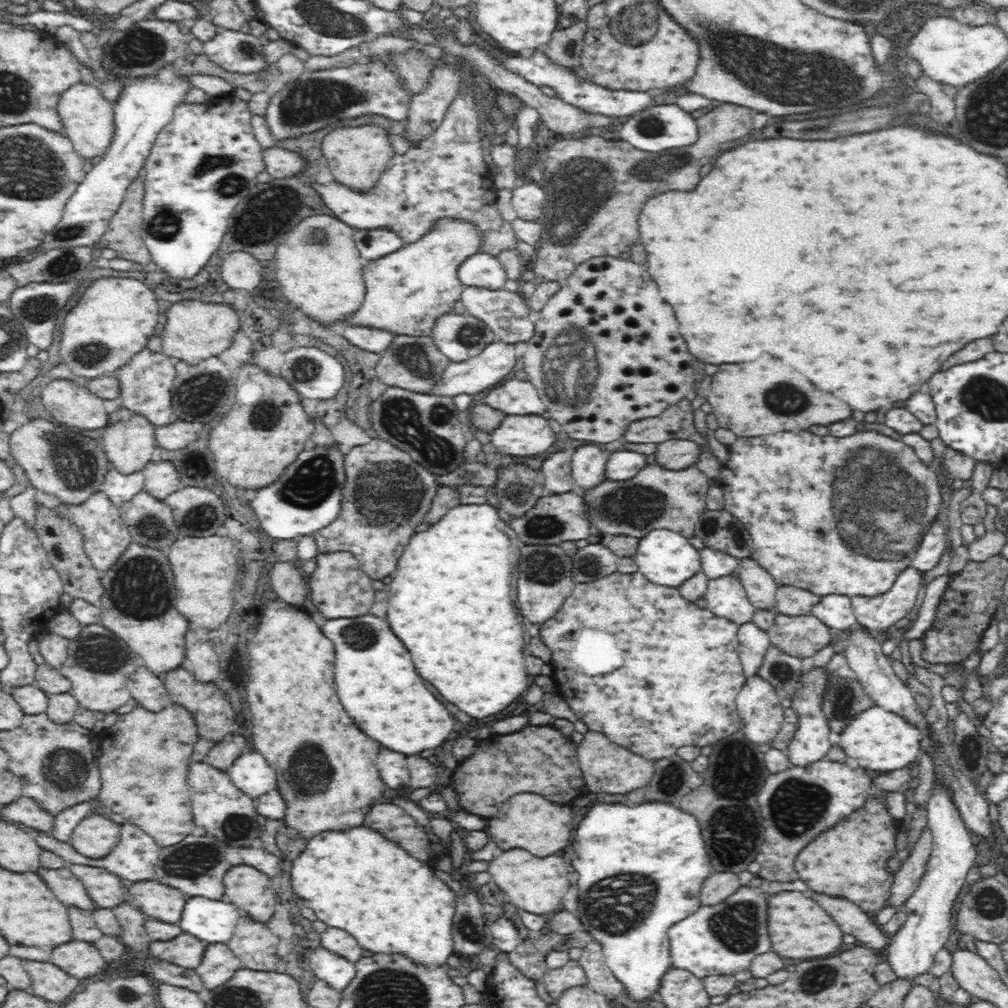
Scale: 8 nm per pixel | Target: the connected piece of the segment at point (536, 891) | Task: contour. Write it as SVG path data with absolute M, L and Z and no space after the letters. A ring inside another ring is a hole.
M522 848L503 851L489 863L491 880L505 892L506 899L526 912L548 915L549 912L559 910L562 898L568 890L568 870L566 862L560 856L546 856L536 858L531 852Z

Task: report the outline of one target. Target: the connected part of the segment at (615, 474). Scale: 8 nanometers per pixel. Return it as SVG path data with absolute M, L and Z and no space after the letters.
M614 451L609 453L606 463L606 479L613 481L625 481L634 478L648 465L645 454L635 451Z

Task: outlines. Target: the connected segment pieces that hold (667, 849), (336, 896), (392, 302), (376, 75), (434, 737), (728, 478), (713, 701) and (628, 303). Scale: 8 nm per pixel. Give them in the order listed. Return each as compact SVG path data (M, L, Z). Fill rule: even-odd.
M666 801L643 802L642 804L636 804L636 806L626 806L626 804L594 804L586 812L586 816L582 818L582 822L578 824L578 828L574 832L574 840L568 846L568 854L570 854L570 860L572 860L572 864L576 868L576 872L580 874L580 878L578 878L580 906L577 906L575 913L581 920L582 929L590 933L602 945L606 964L610 968L610 971L614 973L614 977L625 987L630 999L636 998L636 1001L642 1002L650 999L652 996L655 997L658 988L660 988L662 976L672 967L667 932L673 924L694 914L703 905L702 901L700 901L702 884L704 884L704 880L708 876L715 872L712 864L710 864L708 852L706 852L706 844L702 840L702 830L700 830L698 817L694 813L690 813L686 808L683 808L681 804L672 804Z
M354 826L354 828L348 828L348 830L319 832L316 836L309 838L307 842L308 846L300 854L300 858L296 858L296 860L288 865L291 871L291 886L299 898L310 902L310 908L316 912L319 920L326 922L328 927L348 930L350 934L354 934L358 938L358 942L364 947L364 950L369 950L370 953L406 952L408 956L412 957L414 961L418 961L418 963L432 964L432 966L446 964L448 957L454 952L451 924L455 913L455 893L444 880L440 880L436 876L435 868L432 868L428 861L422 862L422 860L412 858L408 852L404 852L404 848L398 846L398 842L394 838L390 836L386 838L382 832L372 830L368 826Z
M444 218L436 224L436 228L426 236L422 236L414 244L404 245L400 250L384 256L381 259L364 262L362 267L363 281L366 294L362 304L341 322L347 326L361 326L383 330L398 336L420 336L420 338L432 337L436 322L454 311L458 300L463 299L463 284L457 277L458 267L469 257L479 252L482 244L482 236L472 224L464 224L460 220Z
M364 62L355 63L348 67L338 66L334 70L305 71L297 80L294 79L286 84L280 92L270 97L264 118L266 118L269 134L274 136L274 140L286 142L292 138L314 134L322 128L334 128L342 120L354 120L354 118L362 118L362 116L383 116L388 120L404 121L409 102L409 96L400 89L400 83L392 71L388 71L383 64L377 64L377 62Z
M366 614L358 619L328 619L322 632L336 644L334 676L338 696L364 732L370 732L382 746L402 754L434 750L450 738L456 720L424 686L410 652L394 636L386 618Z
M800 430L800 432L776 432L776 434L760 436L760 438L739 437L734 444L728 447L728 450L727 461L720 467L719 475L716 477L716 483L722 487L724 509L730 512L742 524L746 533L750 535L749 549L751 558L764 567L779 585L792 585L803 588L817 594L819 597L831 594L851 597L858 595L876 596L886 592L894 584L896 578L904 570L911 567L913 560L912 553L922 544L922 540L925 540L926 534L930 532L930 528L933 528L934 524L939 522L938 516L942 516L942 508L946 508L946 500L942 500L942 494L940 494L941 480L938 480L938 476L934 470L930 469L928 464L916 456L911 446L908 446L900 439L892 440L892 438L878 434L876 431L856 432L856 434L846 436L846 438L814 436L814 434L804 432L804 430ZM850 452L854 452L854 458L856 460L846 460Z
M616 571L600 580L575 583L573 591L564 600L558 612L540 625L540 638L552 652L552 664L550 665L554 670L552 678L556 682L555 692L566 701L566 706L575 712L577 720L581 720L582 724L585 724L586 728L592 732L606 734L610 738L610 742L646 758L646 760L656 761L674 756L676 750L682 746L697 746L698 748L712 746L718 740L725 739L726 736L741 729L741 718L737 712L735 700L747 676L739 657L738 630L739 626L734 621L718 616L708 608L700 608L696 602L686 600L678 588L650 582L640 571L634 572L634 574L622 574L620 571Z
M598 256L580 263L569 278L561 283L562 285L558 292L544 304L544 308L540 311L540 318L534 323L534 338L530 342L525 342L526 352L522 359L524 362L523 370L528 375L529 381L536 387L536 391L542 403L545 404L546 410L550 412L551 418L560 424L562 430L566 430L568 436L595 444L608 443L614 440L623 442L622 436L630 423L635 420L661 415L662 412L684 399L686 394L693 392L700 377L700 367L696 364L692 354L688 352L688 346L686 346L684 338L681 337L679 324L673 315L671 307L664 304L658 285L649 277L642 264L636 264L632 260L620 259L620 256ZM591 382L594 383L594 388L592 391L587 392L590 396L590 401L587 402L586 410L578 412L578 410L571 409L570 405L580 403L583 399L579 388Z

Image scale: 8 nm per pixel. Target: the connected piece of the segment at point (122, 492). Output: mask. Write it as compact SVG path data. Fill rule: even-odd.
M111 467L104 482L102 493L118 508L144 491L143 471L120 474L116 468Z

